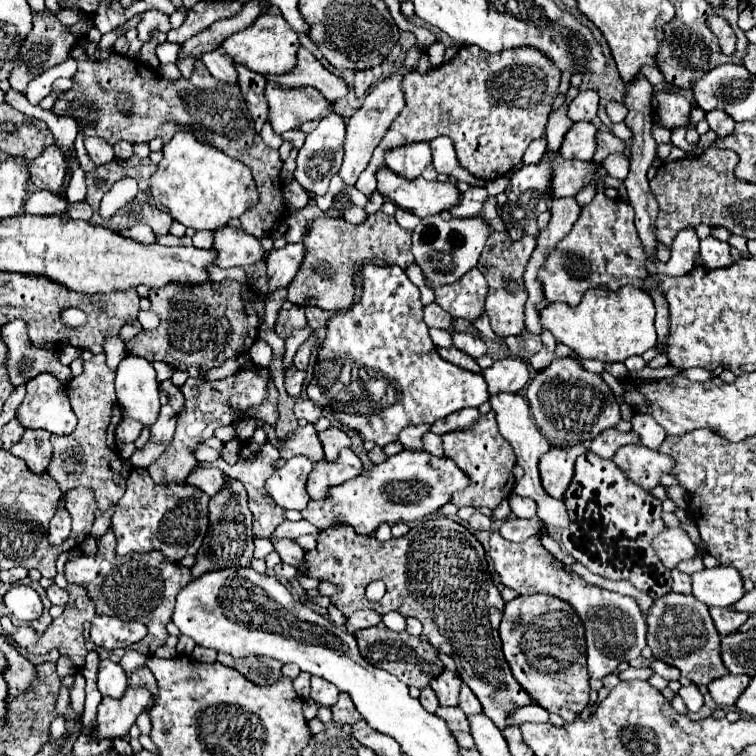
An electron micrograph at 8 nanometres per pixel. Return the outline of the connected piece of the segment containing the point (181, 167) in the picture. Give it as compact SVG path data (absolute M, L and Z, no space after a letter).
M185 130L163 146L163 160L151 178L151 194L177 222L195 230L223 228L231 218L239 218L259 202L255 180L243 162L229 158L211 144L199 142Z

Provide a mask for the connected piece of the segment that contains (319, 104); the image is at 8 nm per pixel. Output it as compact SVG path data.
M275 82L267 84L265 98L269 102L269 122L275 134L283 134L303 122L319 118L329 106L315 88L283 88Z

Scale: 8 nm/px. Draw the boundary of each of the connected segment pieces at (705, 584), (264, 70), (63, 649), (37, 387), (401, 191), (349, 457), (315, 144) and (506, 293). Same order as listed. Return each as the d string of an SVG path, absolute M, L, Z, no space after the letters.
M719 566L705 568L703 572L695 572L693 576L693 596L707 606L727 608L743 598L743 578L735 568Z
M271 6L271 12L267 12L267 16L259 16L253 26L249 26L247 30L241 30L233 36L229 36L223 42L223 50L227 56L231 56L235 62L259 72L259 74L277 74L283 76L287 72L291 72L297 64L297 50L299 50L299 38L297 34L291 30L291 26L287 24L287 20L281 16L279 8Z
M69 584L67 592L69 592L69 602L65 606L65 612L59 618L55 618L43 634L37 634L33 628L23 628L23 626L13 624L9 616L3 616L1 624L3 624L3 630L9 634L9 638L17 646L25 648L27 652L31 652L31 654L47 654L49 650L57 648L61 652L61 656L67 656L77 668L83 668L85 666L85 656L87 656L87 648L85 648L85 640L83 640L83 624L87 620L95 618L95 602L87 594L87 590L77 586L77 584Z
M39 374L27 382L27 394L17 408L17 420L23 428L43 428L53 434L71 434L77 426L77 418L67 400L65 386L51 374Z
M389 168L377 172L377 190L403 210L411 210L419 218L441 214L461 202L455 182L427 182L425 178L403 180Z
M345 448L335 462L317 462L315 472L311 472L307 480L307 492L313 500L323 500L329 496L329 488L339 486L363 472L363 464L359 456L351 450Z
M331 112L327 116L323 116L319 120L319 126L307 134L305 144L299 150L297 156L297 168L295 168L295 180L299 180L299 184L311 192L311 194L327 194L329 188L329 180L333 174L339 172L341 168L341 160L343 160L343 144L345 144L345 134L347 134L347 122L345 116Z
M493 232L491 240L487 240L487 248L483 250L483 256L479 258L477 268L483 272L489 284L489 294L485 302L485 312L491 320L491 328L499 336L515 336L525 330L523 322L523 304L527 300L525 288L523 288L523 268L537 244L535 236L523 236L519 240L511 240L507 232Z

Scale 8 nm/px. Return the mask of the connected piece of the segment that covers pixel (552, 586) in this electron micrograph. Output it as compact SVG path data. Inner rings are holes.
M499 532L491 534L491 560L493 570L499 574L501 584L517 590L517 594L551 594L557 598L567 600L581 616L585 624L585 638L587 638L587 668L591 678L601 680L603 676L615 672L621 662L635 660L641 650L645 648L645 634L647 624L637 606L637 602L629 596L603 590L599 586L591 586L585 582L573 580L567 572L555 568L551 564L551 554L541 546L537 536L531 536L525 542L507 542Z

